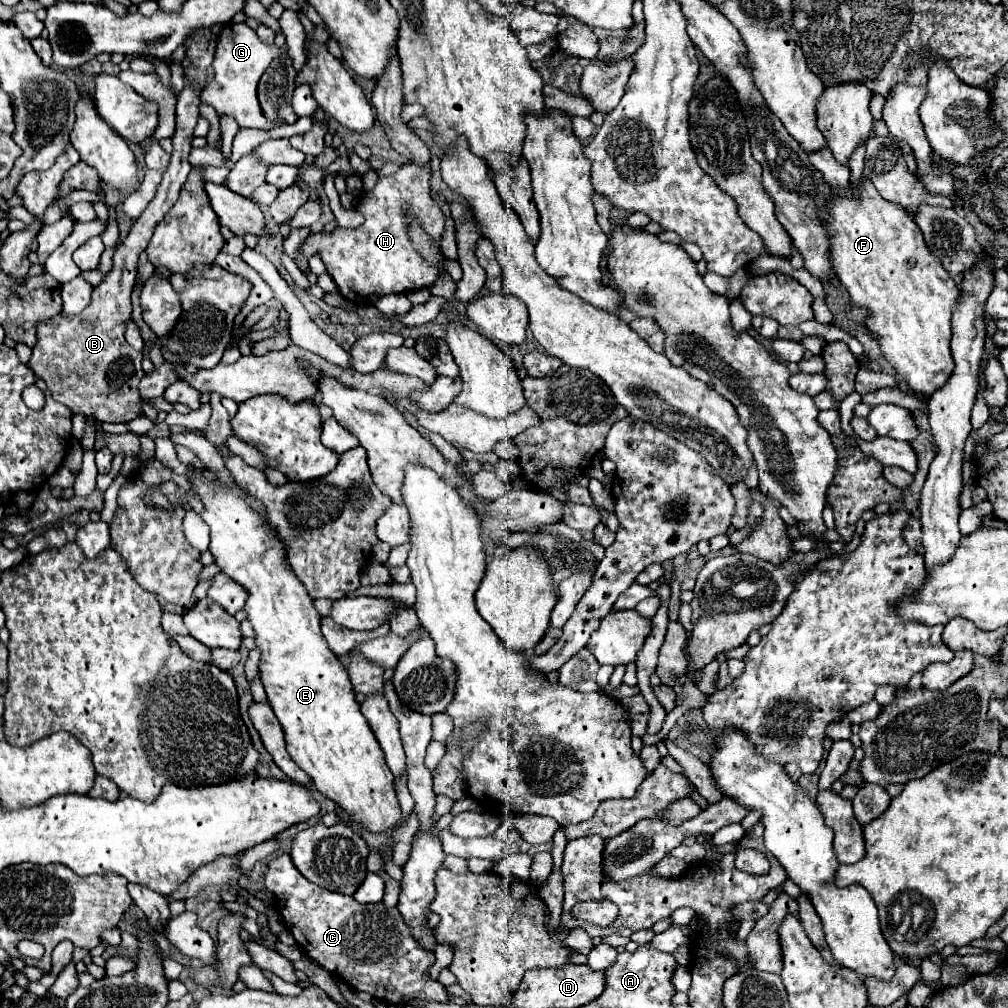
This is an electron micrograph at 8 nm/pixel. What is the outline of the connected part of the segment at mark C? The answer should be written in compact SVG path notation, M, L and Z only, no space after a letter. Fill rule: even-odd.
M288 854L272 860L266 872L266 888L276 894L276 906L284 916L284 924L306 956L354 990L370 992L376 1000L390 1004L402 1004L404 998L448 1000L446 988L428 976L434 954L416 944L398 908L386 908L384 902L360 904L354 896L324 890L304 880Z

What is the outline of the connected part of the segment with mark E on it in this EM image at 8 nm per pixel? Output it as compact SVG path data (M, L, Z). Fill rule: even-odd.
M188 474L188 478L204 502L202 520L210 526L210 552L216 556L216 564L224 574L240 582L250 592L244 610L248 612L248 620L254 626L256 646L262 650L260 676L268 702L284 730L286 750L290 752L292 760L310 776L314 788L346 810L350 820L362 824L368 832L386 832L396 828L396 824L402 820L402 810L394 790L394 776L384 762L384 752L380 750L376 736L372 734L366 718L360 714L348 672L344 672L344 666L340 666L338 656L328 648L320 632L320 614L314 610L312 598L308 596L304 584L294 576L294 570L286 560L284 546L272 536L272 532L264 532L262 518L246 504L240 494L240 486L224 490L218 480L216 488L212 488L208 480L202 480L196 474Z

